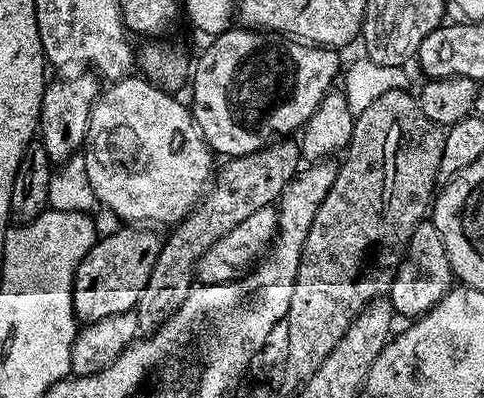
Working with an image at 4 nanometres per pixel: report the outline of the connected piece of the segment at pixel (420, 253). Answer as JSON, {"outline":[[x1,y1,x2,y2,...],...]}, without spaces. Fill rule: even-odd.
{"outline":[[426,218,419,226,415,226,415,234,411,234,411,242,405,251,404,260,397,268,397,276,389,287,387,298,398,317,418,318,428,315,454,284,455,277,447,258,447,246,443,246,443,238,439,230,435,230,432,219]]}

